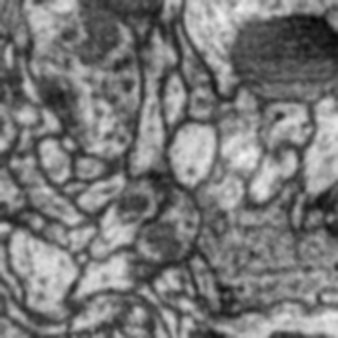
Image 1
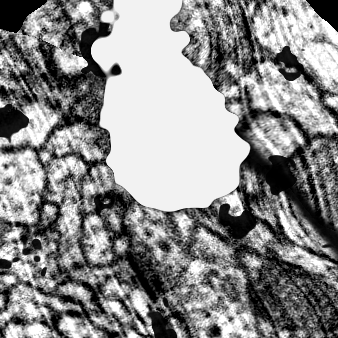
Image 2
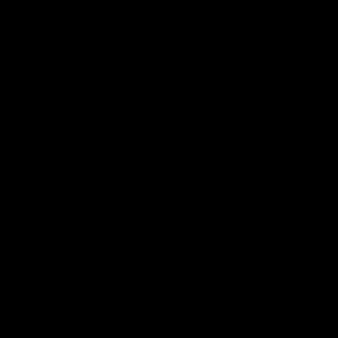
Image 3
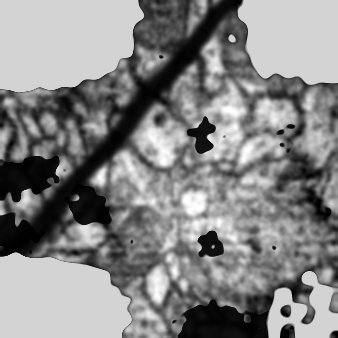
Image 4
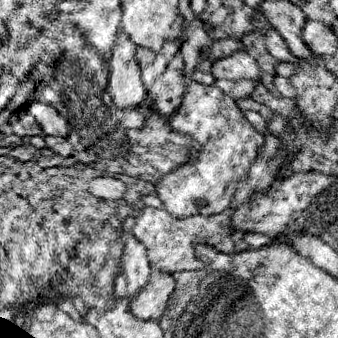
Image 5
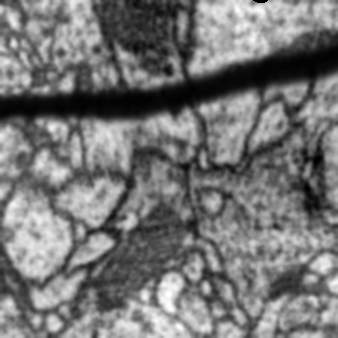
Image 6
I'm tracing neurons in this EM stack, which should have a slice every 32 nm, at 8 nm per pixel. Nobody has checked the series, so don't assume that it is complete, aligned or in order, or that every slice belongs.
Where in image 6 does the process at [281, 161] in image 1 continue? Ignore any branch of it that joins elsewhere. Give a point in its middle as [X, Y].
[271, 125]

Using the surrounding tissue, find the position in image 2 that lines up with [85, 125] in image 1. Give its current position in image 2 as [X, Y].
[145, 246]

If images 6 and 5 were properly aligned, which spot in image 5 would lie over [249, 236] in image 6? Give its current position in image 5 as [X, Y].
[46, 197]

